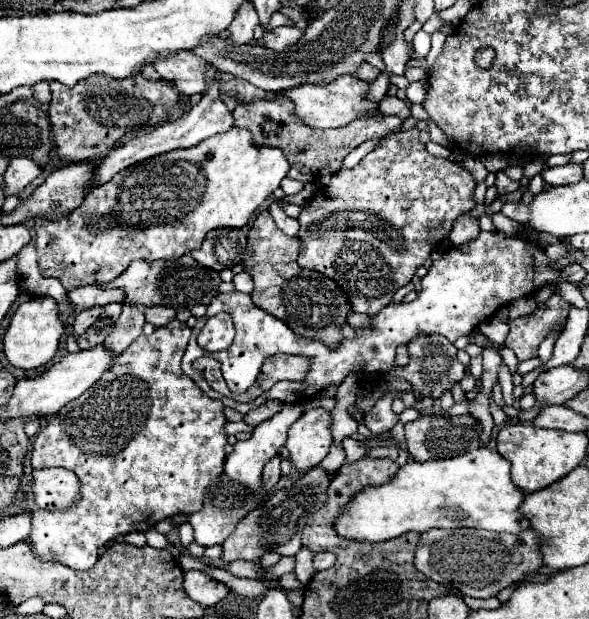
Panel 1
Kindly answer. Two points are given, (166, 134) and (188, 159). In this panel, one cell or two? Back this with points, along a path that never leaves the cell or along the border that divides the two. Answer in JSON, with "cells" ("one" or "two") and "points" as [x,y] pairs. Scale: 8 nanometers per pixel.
{"cells":"two","points":[[138,162],[143,162],[148,158],[153,158],[172,150],[193,148],[200,144],[200,142],[219,134]]}

